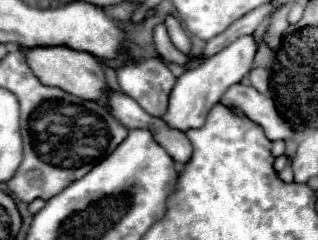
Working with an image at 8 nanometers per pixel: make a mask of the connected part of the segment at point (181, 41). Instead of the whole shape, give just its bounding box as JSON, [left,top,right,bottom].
[165,16,197,58]

